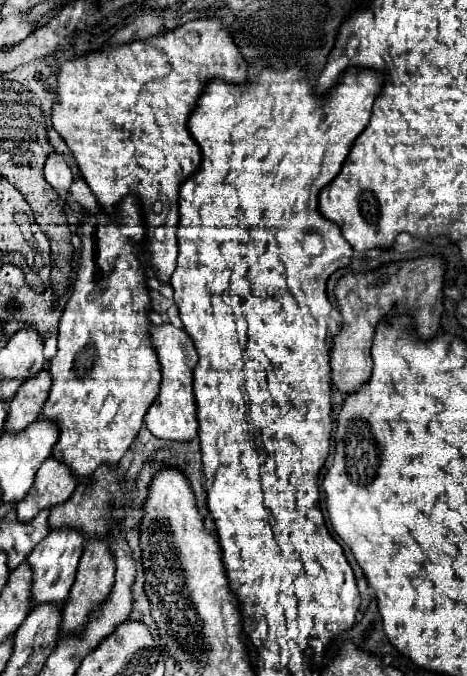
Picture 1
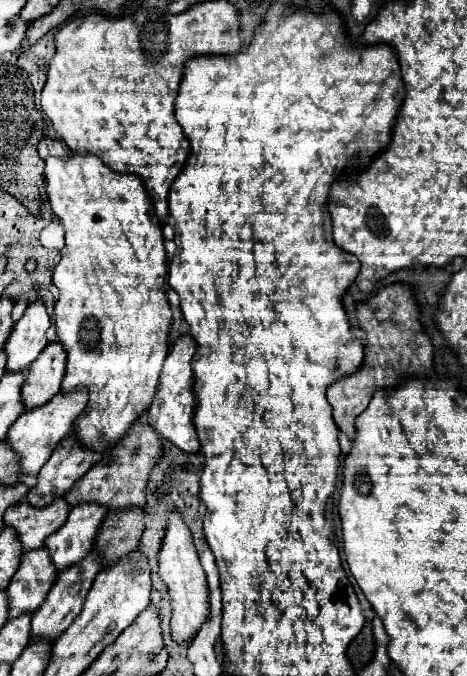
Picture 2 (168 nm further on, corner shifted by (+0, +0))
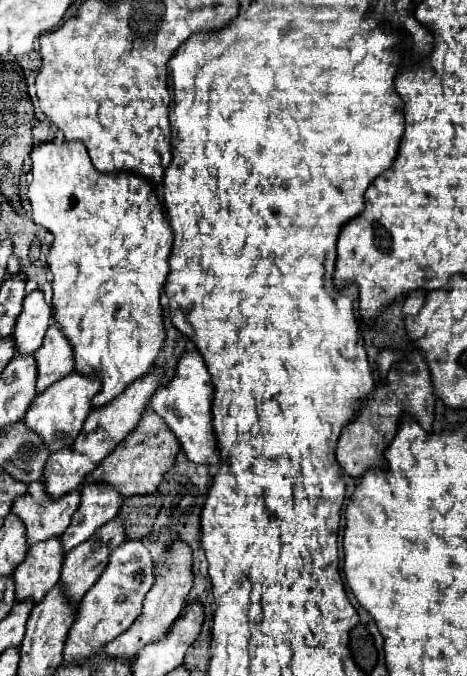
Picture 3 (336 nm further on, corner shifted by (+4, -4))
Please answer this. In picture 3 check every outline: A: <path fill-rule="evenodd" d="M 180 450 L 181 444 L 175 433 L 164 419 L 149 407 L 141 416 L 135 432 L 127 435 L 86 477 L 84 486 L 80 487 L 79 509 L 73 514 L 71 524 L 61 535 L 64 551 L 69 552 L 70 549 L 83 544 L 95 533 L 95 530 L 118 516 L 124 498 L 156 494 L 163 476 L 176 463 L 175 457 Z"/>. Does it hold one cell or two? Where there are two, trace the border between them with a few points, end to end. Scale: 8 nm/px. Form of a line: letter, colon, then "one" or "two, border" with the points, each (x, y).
A: two, border (85, 483), (103, 481), (110, 484), (123, 498)

